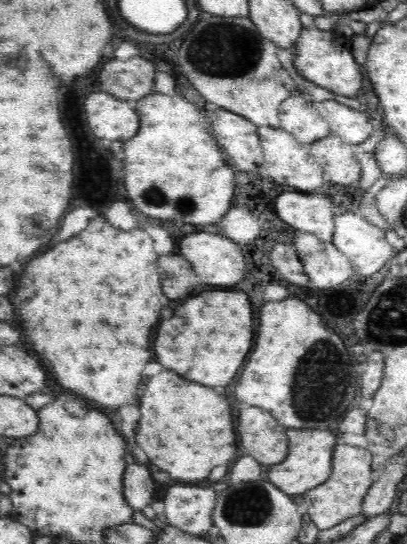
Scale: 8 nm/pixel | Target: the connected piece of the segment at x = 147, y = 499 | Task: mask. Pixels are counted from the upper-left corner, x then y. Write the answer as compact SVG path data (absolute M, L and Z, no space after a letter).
M127 465L123 472L122 492L125 501L133 510L142 511L155 497L155 485L145 465Z

